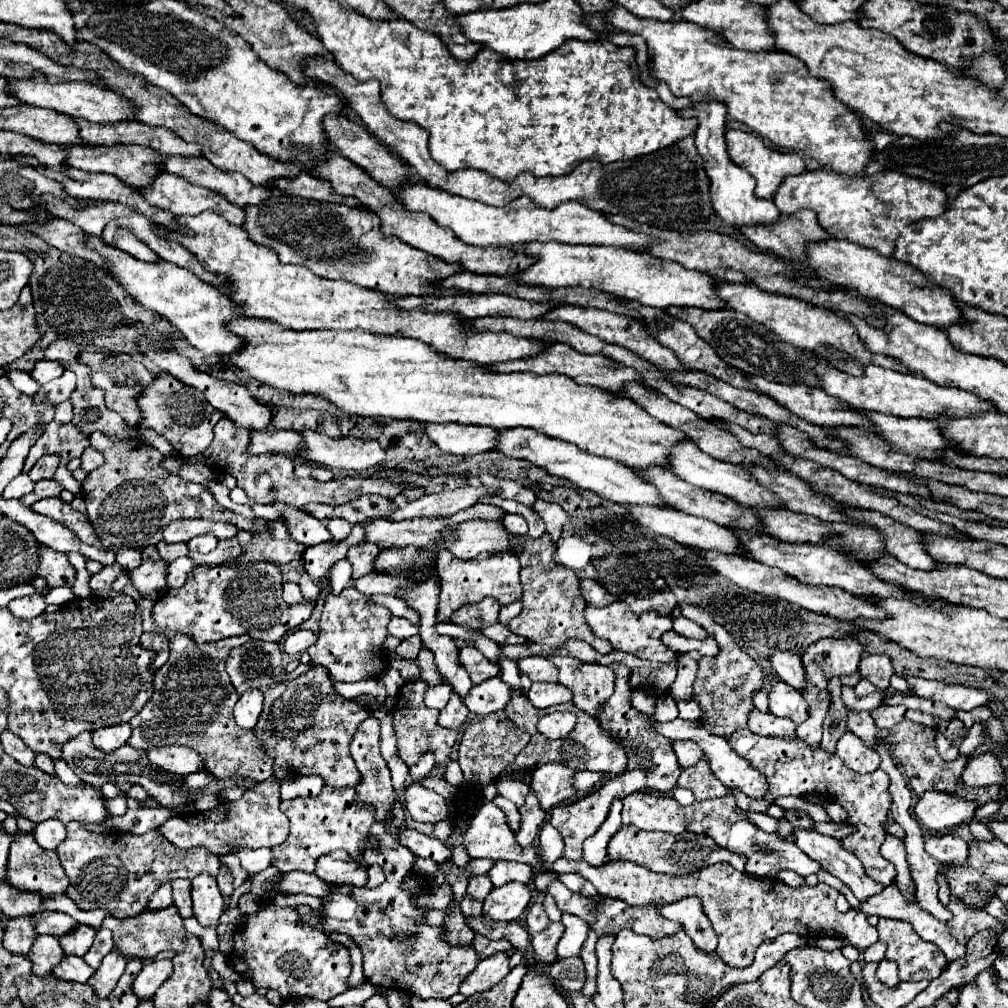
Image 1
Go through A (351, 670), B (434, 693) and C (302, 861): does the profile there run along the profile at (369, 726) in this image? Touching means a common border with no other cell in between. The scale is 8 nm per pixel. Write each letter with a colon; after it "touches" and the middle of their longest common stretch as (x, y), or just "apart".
A: apart
B: apart
C: touches (364, 804)

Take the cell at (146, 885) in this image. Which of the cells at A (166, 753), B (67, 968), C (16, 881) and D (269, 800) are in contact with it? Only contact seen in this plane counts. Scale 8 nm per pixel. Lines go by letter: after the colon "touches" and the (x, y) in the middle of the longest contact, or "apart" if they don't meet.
A: apart
B: apart
C: touches (64, 870)
D: touches (193, 847)

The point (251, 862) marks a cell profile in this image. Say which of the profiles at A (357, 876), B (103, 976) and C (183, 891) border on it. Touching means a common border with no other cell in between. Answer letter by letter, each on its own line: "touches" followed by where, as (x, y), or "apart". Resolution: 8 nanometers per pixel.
A: apart
B: apart
C: apart

